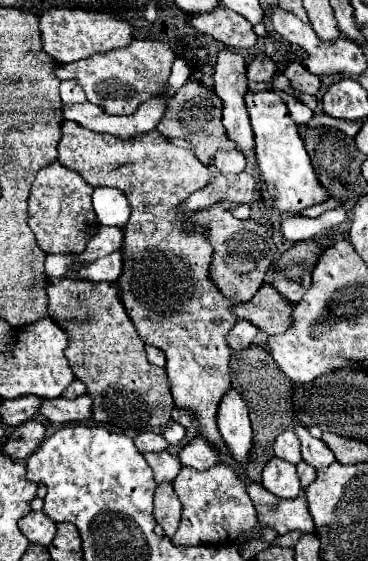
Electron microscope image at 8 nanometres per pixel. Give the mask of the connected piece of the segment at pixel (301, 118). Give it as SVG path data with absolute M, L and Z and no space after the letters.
M273 88L273 91L280 94L280 97L284 100L288 108L290 117L297 125L306 124L309 122L313 115L313 111L309 107L291 94L285 93L276 88Z

